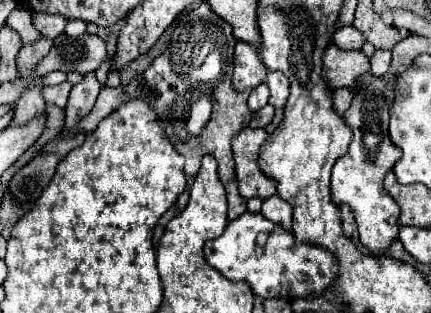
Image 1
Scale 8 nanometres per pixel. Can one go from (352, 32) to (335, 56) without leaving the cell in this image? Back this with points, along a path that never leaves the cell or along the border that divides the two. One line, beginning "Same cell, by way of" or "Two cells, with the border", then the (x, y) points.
Two cells, with the border (333, 43), (337, 43), (337, 45), (340, 45), (341, 47), (348, 50), (362, 49)

